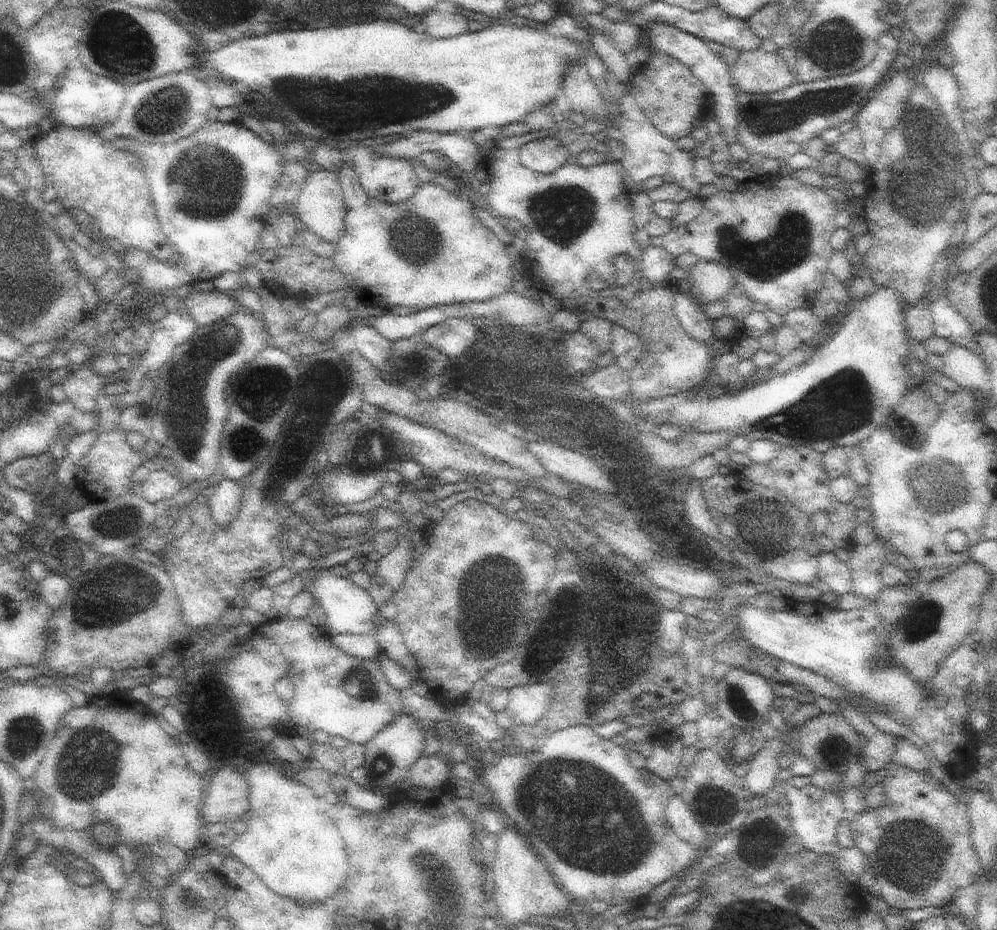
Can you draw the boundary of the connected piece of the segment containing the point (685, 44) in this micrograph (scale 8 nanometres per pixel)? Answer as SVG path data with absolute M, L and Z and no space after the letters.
M652 21L645 24L643 32L647 32L651 40L653 50L664 51L669 55L675 56L684 64L687 64L694 75L696 75L708 87L712 98L713 109L713 128L720 130L725 136L728 145L739 143L739 106L737 103L737 88L733 84L731 70L708 46L704 39L684 32L671 24L662 21Z

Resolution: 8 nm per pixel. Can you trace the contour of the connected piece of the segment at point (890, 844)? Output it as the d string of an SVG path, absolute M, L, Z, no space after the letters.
M890 761L886 766L886 777L883 780L883 789L885 790L886 800L880 806L867 806L852 822L847 822L853 834L855 846L866 855L869 860L868 866L872 867L875 873L876 885L875 891L890 907L896 907L900 910L924 908L925 906L941 906L946 909L955 900L955 894L961 888L970 886L976 882L981 871L980 861L977 857L976 849L972 840L972 823L969 808L966 800L960 800L955 794L950 793L946 786L930 773L921 773L907 766L902 766L896 761Z

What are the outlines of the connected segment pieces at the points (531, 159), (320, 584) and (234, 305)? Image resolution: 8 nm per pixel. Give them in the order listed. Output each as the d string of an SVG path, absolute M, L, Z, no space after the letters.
M554 137L526 143L521 150L521 163L541 173L556 172L568 159L568 147Z
M332 567L309 569L304 571L304 582L306 589L322 605L327 616L327 625L333 635L337 634L360 634L376 632L376 623L379 619L379 612L376 603L366 589L352 582L350 577L335 574Z
M194 290L183 303L199 327L224 320L241 307L236 298L229 298L219 291Z

